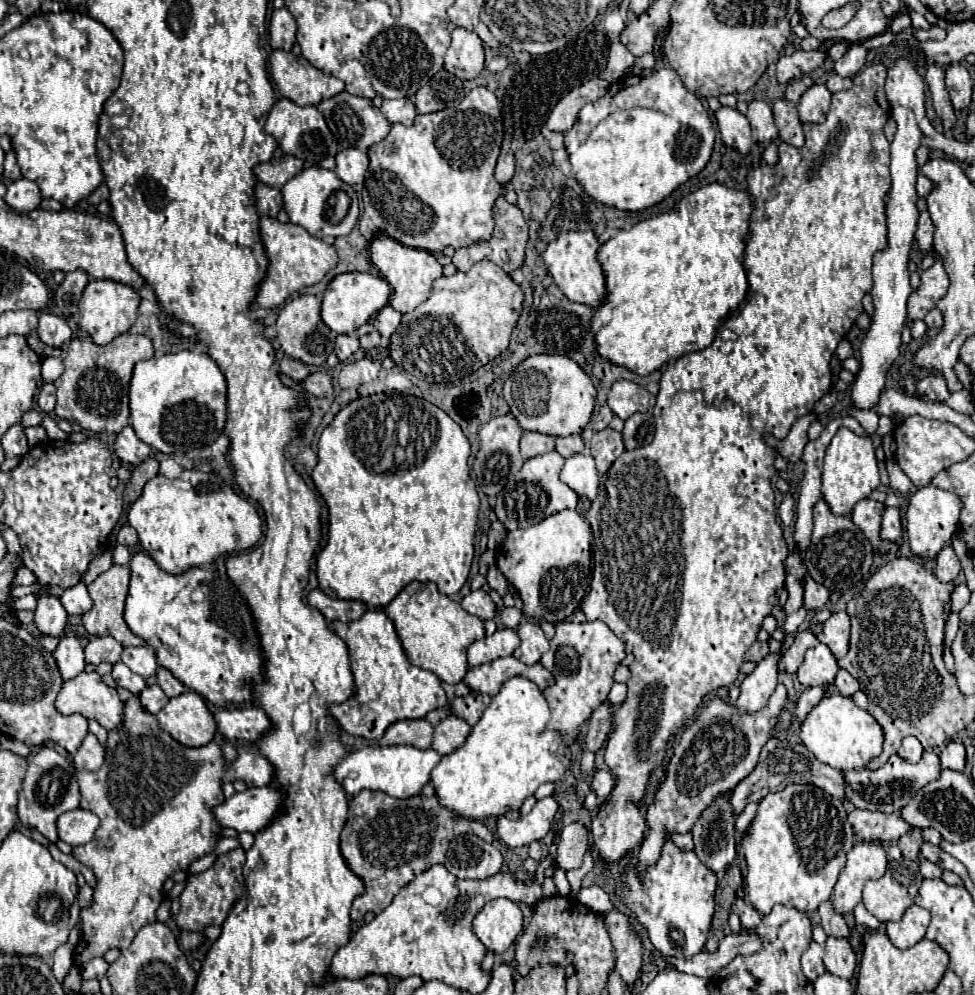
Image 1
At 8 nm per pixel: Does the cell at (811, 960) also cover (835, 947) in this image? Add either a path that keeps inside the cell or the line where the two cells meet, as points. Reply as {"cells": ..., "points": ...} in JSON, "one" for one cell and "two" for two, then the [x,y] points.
{"cells":"two","points":[[824,945],[825,955],[823,958],[823,962],[827,970]]}

